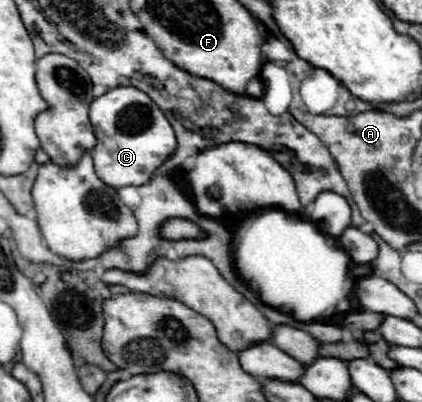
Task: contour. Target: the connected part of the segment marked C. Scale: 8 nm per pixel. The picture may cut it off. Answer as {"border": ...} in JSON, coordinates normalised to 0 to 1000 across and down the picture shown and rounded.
{"border":[[[270,219],[227,244],[213,264],[213,299],[232,358],[218,373],[223,418],[237,448],[265,468],[336,463],[417,373],[412,323],[365,249],[327,219]]]}

